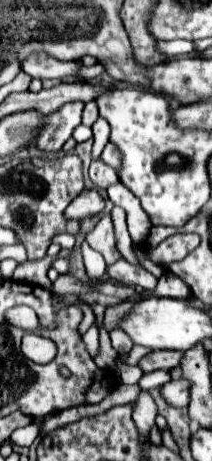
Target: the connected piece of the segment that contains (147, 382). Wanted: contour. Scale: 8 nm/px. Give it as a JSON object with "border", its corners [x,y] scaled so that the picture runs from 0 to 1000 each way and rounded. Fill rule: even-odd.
{"border":[[[745,803],[745,807],[708,807],[708,811],[670,811],[670,820],[660,820],[660,829],[651,829],[651,837],[670,842],[670,846],[736,846],[736,842],[755,842],[774,829],[792,829],[802,824],[802,807],[783,807],[783,803]]]}

